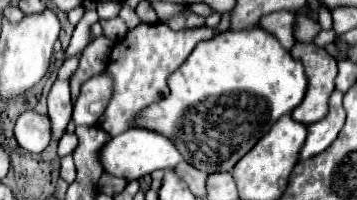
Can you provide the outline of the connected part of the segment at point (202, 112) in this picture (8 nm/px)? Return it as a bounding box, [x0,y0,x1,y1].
[139,27,307,173]

